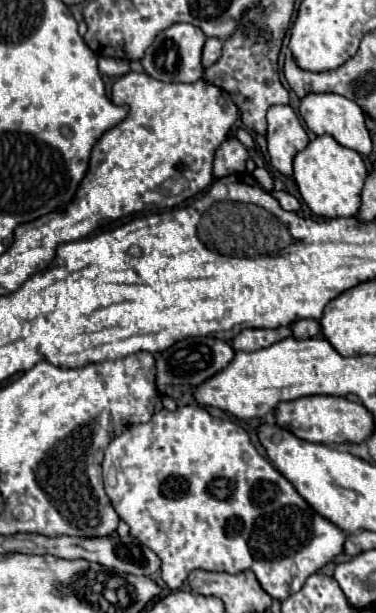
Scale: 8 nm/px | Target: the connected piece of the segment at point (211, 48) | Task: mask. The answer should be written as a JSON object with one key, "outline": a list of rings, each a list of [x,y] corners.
{"outline":[[[207,38],[205,48],[203,48],[203,66],[211,66],[213,62],[217,62],[217,58],[221,56],[221,46],[223,42],[219,38]]]}

